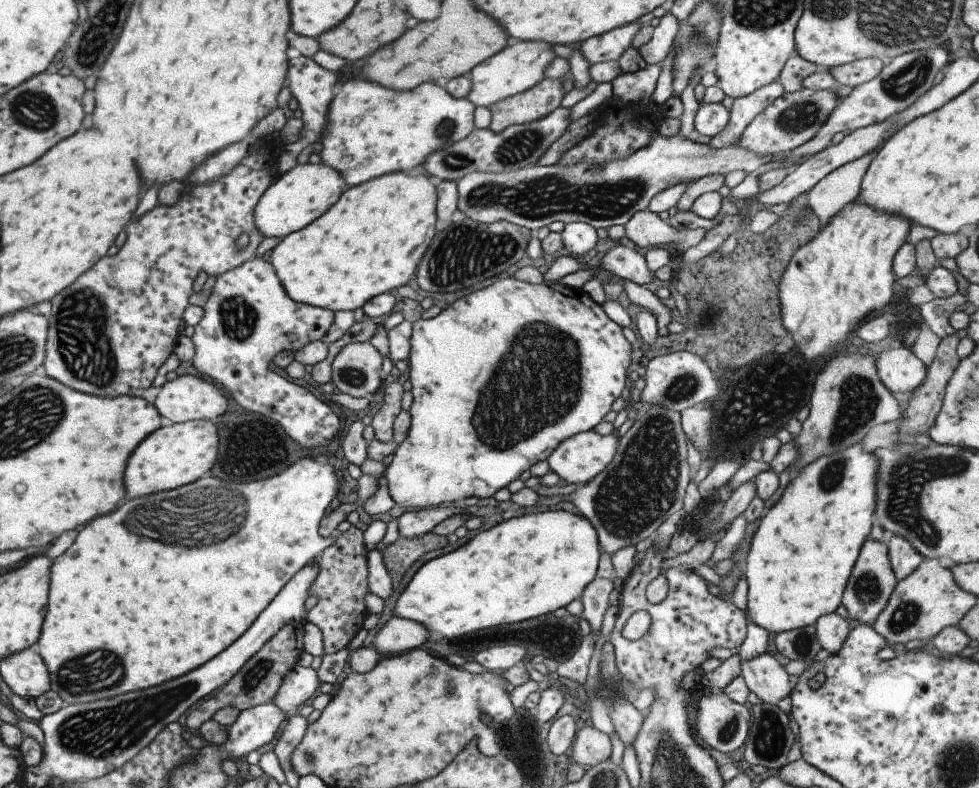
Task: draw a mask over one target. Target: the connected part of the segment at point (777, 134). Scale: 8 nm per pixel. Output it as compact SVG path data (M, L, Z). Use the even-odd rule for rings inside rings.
M804 88L792 93L783 93L768 104L741 132L737 148L745 148L759 156L781 155L801 146L813 138L819 126L827 120L831 110L837 104L833 90L809 90Z

